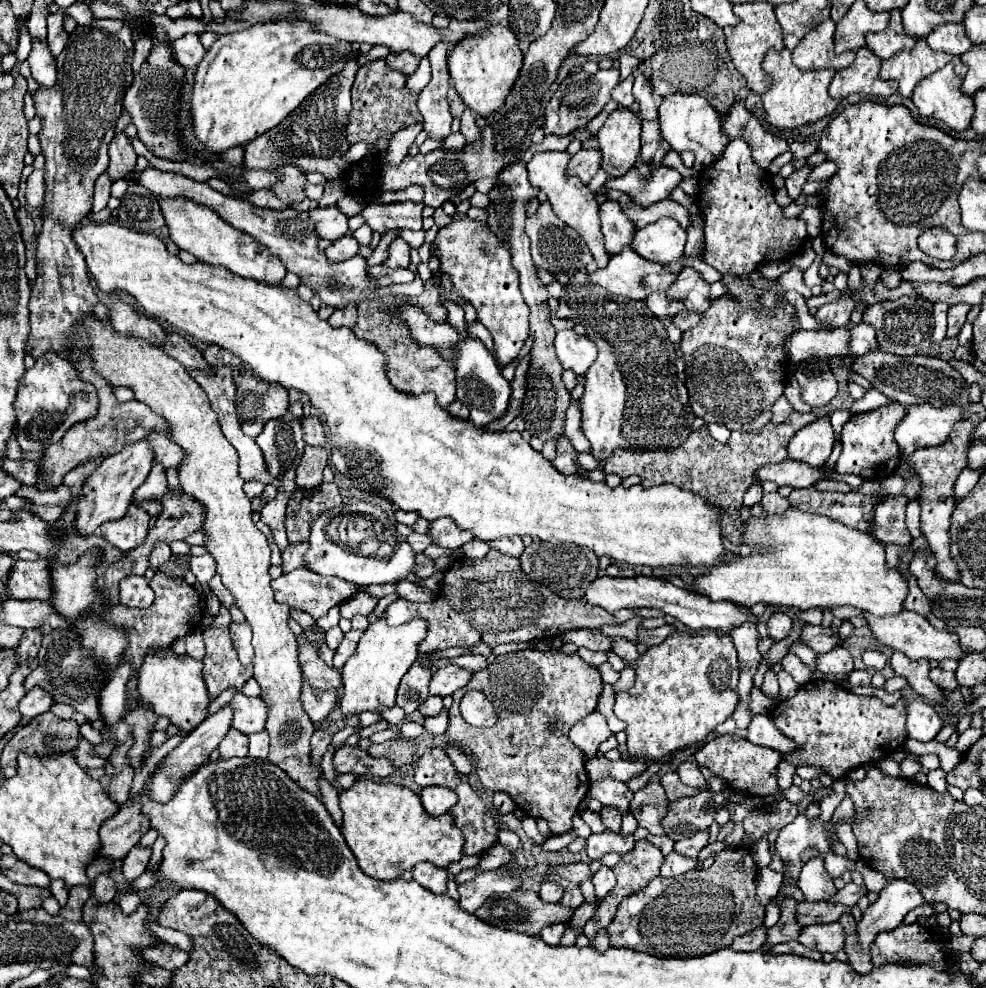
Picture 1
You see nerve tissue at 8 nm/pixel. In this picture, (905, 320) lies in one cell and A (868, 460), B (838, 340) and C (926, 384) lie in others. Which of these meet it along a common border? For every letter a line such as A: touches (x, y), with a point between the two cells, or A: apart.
A: apart
B: apart
C: touches (902, 355)

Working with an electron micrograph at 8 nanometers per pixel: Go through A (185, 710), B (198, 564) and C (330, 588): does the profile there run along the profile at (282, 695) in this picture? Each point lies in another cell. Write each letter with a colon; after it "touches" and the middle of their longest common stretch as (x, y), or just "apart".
A: apart
B: touches (215, 560)
C: touches (275, 598)

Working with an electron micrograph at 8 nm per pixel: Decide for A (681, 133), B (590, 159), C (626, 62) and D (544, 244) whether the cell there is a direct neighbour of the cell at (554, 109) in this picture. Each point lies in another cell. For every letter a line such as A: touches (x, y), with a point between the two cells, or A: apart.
A: apart
B: apart
C: touches (619, 71)
D: apart

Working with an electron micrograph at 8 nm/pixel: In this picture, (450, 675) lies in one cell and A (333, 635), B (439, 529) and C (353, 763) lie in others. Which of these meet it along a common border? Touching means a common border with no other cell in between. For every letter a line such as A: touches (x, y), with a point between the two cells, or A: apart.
A: apart
B: apart
C: apart

